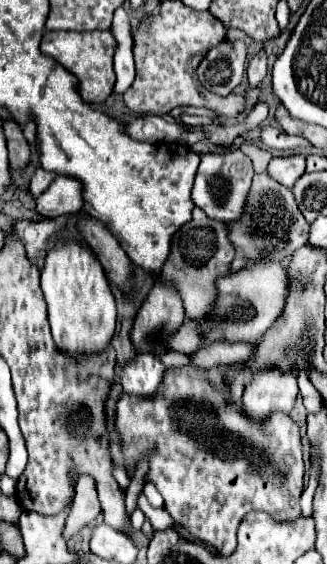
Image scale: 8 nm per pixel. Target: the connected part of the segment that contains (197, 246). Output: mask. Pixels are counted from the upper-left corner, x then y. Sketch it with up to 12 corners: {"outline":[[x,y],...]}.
{"outline":[[199,207],[159,275],[205,323],[235,247]]}

